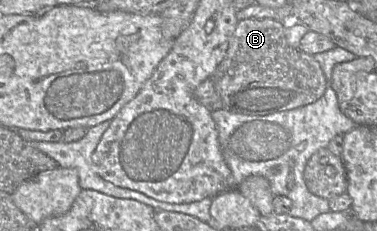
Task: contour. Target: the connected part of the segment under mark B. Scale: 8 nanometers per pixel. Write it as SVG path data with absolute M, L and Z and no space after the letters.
M244 19L237 23L235 31L230 39L229 47L226 52L224 59L217 66L216 70L210 77L214 83L217 93L220 95L222 100L223 109L236 114L250 115L250 116L265 116L281 111L287 111L291 109L296 109L308 104L311 104L321 98L326 89L326 78L319 65L319 63L314 59L312 55L300 51L299 49L291 48L286 41L284 34L283 23L270 19Z

